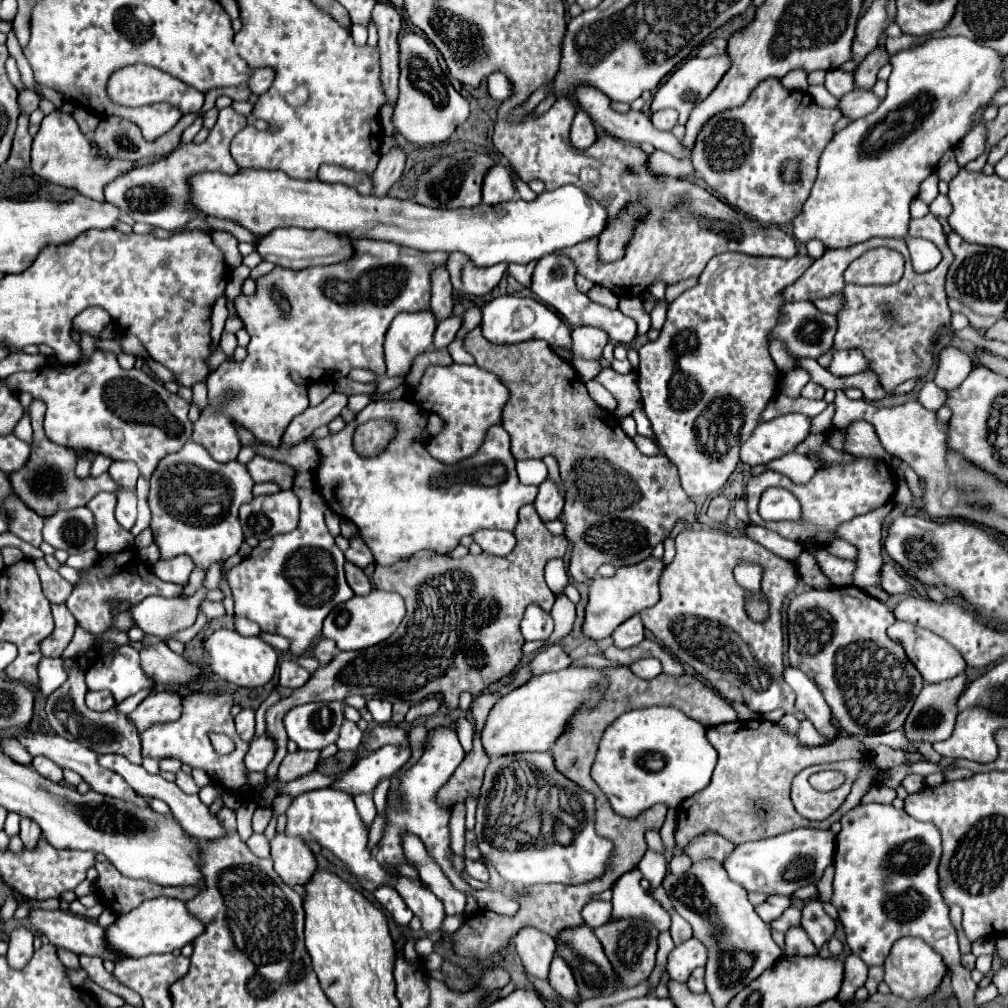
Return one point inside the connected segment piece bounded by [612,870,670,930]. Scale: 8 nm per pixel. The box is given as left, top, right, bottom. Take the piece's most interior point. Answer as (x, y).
(629, 899)

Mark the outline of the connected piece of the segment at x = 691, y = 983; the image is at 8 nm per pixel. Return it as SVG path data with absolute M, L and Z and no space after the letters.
M696 968L686 984L688 984L688 988L692 992L706 992L706 986L704 986L704 968Z

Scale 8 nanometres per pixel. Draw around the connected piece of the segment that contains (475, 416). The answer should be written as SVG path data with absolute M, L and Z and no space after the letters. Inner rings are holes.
M430 366L416 390L408 394L408 400L418 402L420 408L428 408L428 412L442 418L444 428L432 440L426 442L426 450L432 458L444 464L456 464L464 458L476 454L482 446L486 430L490 426L502 424L502 408L510 398L508 388L494 374L478 368L478 366Z

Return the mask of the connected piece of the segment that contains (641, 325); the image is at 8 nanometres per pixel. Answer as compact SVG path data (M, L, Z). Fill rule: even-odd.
M620 298L620 310L630 316L632 320L636 320L638 324L638 334L646 334L650 328L650 318L648 312L642 306L642 298Z

